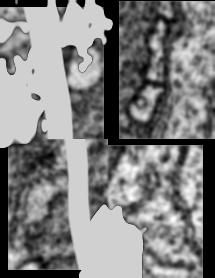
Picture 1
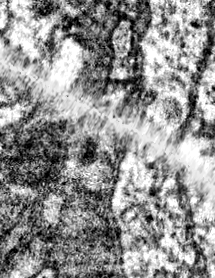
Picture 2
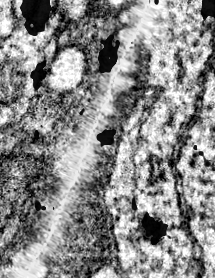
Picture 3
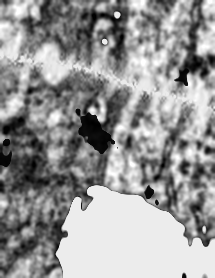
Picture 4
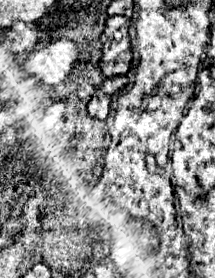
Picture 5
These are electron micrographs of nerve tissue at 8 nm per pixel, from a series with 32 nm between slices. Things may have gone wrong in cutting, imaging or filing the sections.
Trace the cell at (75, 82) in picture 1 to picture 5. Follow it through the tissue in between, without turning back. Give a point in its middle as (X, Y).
(53, 64)

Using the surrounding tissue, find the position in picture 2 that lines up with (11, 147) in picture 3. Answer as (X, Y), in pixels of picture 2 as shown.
(18, 145)

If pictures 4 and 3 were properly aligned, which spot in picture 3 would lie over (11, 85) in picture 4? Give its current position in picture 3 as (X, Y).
(15, 91)

